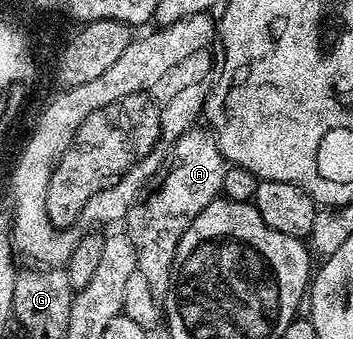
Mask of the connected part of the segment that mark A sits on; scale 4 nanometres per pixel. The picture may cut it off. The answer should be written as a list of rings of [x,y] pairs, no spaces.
[[[204,126],[189,128],[176,141],[174,151],[176,161],[173,162],[172,169],[165,174],[160,189],[152,193],[149,191],[147,195],[137,200],[126,220],[126,231],[136,251],[136,270],[142,274],[142,278],[146,278],[146,286],[150,286],[150,290],[157,298],[163,297],[172,283],[172,263],[182,234],[188,229],[190,222],[194,222],[194,218],[198,218],[198,214],[202,214],[202,210],[206,210],[206,206],[210,206],[210,202],[221,195],[222,178],[226,167],[224,155],[218,150],[215,136]]]

